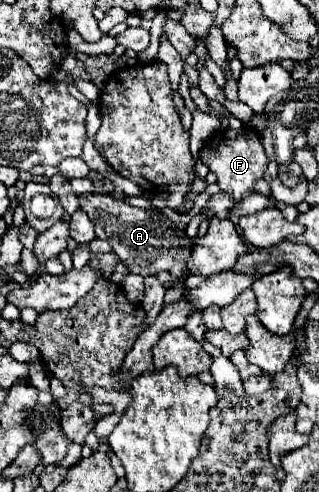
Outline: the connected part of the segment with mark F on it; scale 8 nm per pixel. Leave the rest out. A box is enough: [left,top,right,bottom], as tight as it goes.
[201,125,267,203]

